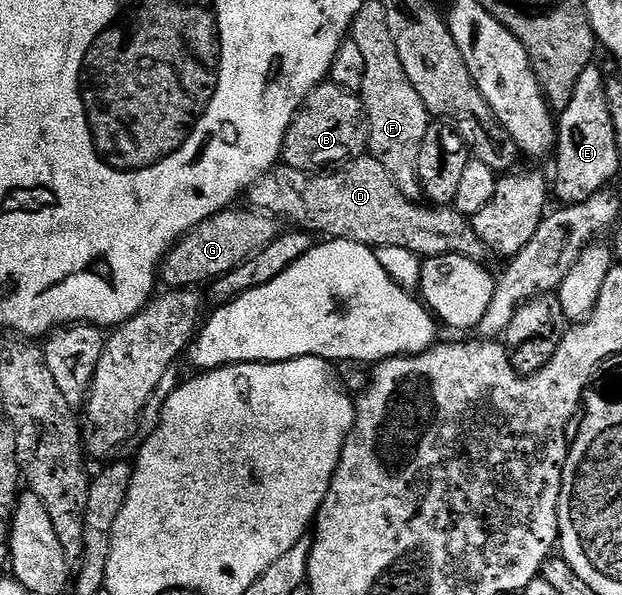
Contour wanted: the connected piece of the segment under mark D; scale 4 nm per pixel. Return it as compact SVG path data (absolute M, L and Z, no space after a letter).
M370 155L357 157L355 161L335 171L325 172L323 175L298 171L294 167L281 164L271 169L257 185L252 186L251 197L250 205L253 210L267 213L285 222L293 221L296 224L293 226L313 235L325 233L323 236L328 239L353 241L376 249L406 247L406 251L415 253L421 259L456 253L458 256L466 256L474 261L485 260L484 244L482 239L478 239L469 218L464 217L454 207L433 207L431 204L412 201L406 195L402 195L398 183L392 178L392 173L386 171L386 167L382 167L382 163L378 163Z

